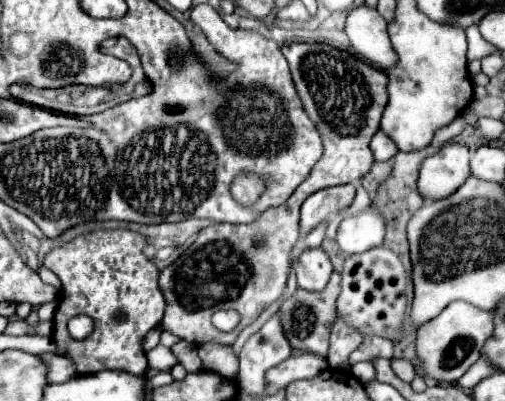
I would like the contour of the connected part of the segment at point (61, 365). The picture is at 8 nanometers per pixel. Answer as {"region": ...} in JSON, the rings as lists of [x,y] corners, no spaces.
{"region":[[[41,355],[41,357],[49,365],[47,377],[51,383],[65,383],[77,375],[73,361],[69,361],[67,357],[57,357],[57,355]]]}

